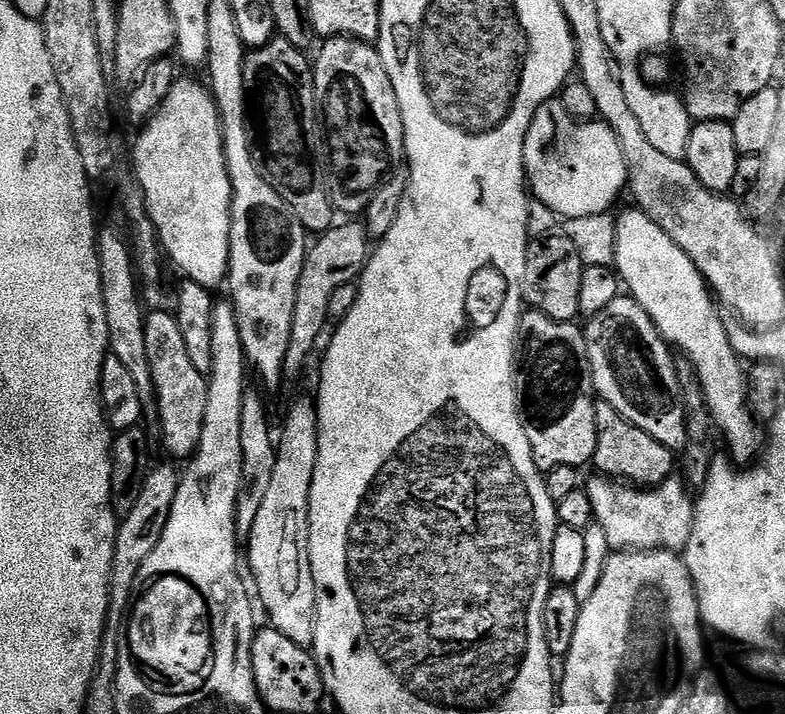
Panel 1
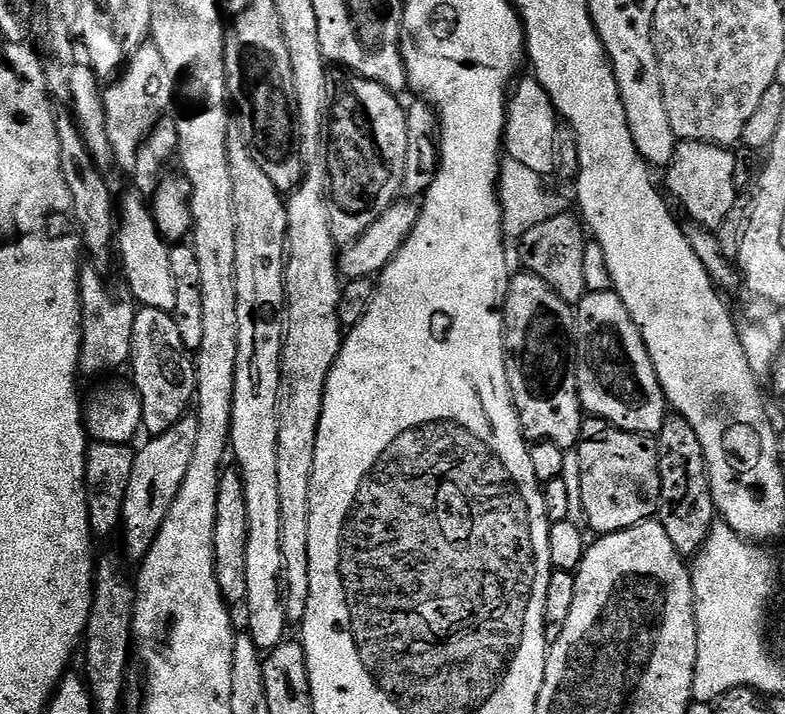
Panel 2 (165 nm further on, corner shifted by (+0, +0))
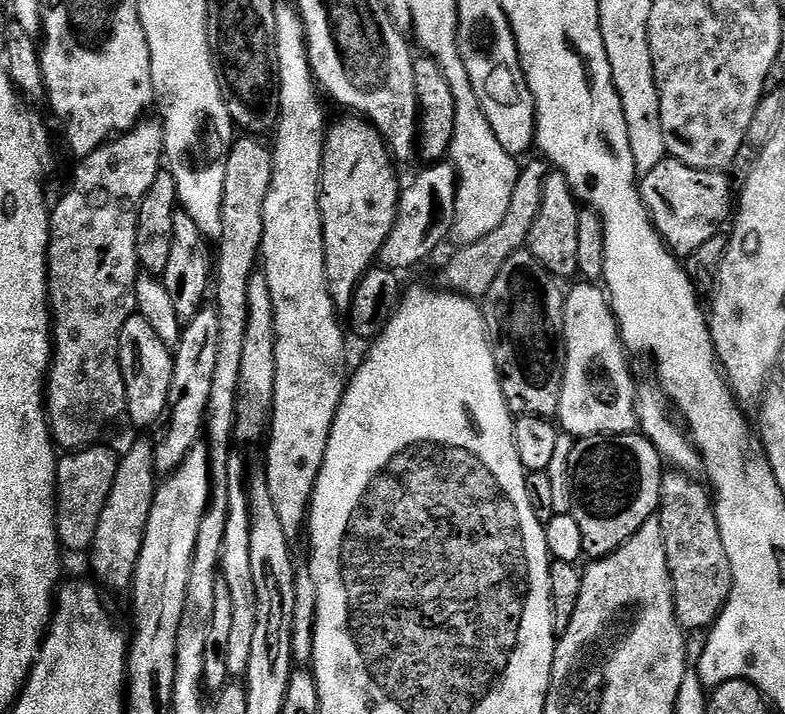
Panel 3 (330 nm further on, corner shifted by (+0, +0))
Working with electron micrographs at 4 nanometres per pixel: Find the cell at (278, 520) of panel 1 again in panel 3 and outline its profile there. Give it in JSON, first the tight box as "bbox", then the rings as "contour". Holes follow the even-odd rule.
{"bbox":[260,3,350,542],"contour":[[[277,3],[274,10],[274,26],[276,27],[276,75],[280,89],[280,119],[274,129],[276,144],[272,153],[272,165],[274,174],[270,182],[270,194],[266,194],[266,206],[264,207],[264,237],[260,254],[262,257],[262,271],[266,282],[270,286],[270,302],[274,302],[274,322],[276,323],[276,373],[274,374],[274,398],[272,399],[272,415],[270,417],[270,435],[268,440],[268,461],[262,468],[262,474],[268,480],[270,498],[274,502],[274,510],[278,510],[278,522],[282,522],[282,530],[286,530],[286,538],[290,542],[301,539],[306,528],[306,521],[312,506],[312,495],[316,489],[316,479],[324,465],[326,458],[326,446],[330,438],[330,430],[334,426],[334,418],[338,406],[344,397],[344,389],[350,379],[350,367],[348,368],[348,352],[344,349],[344,332],[342,320],[338,315],[338,309],[332,300],[326,278],[326,262],[324,261],[324,239],[322,238],[322,218],[320,217],[320,162],[324,159],[324,137],[326,135],[326,123],[324,124],[324,108],[316,97],[318,84],[312,74],[312,64],[308,60],[308,38],[304,34],[304,20],[300,17],[300,9],[295,3]]]}

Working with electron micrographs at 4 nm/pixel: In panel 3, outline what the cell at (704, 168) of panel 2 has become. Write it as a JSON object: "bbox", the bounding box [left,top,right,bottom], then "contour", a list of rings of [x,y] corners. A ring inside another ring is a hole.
{"bbox":[639,158,734,258],"contour":[[[665,158],[662,162],[658,162],[658,166],[654,166],[654,170],[643,173],[639,181],[640,197],[648,207],[649,214],[652,215],[652,225],[656,227],[656,233],[677,257],[687,258],[704,242],[714,238],[716,233],[724,228],[724,223],[725,225],[729,223],[734,212],[734,188],[732,192],[732,184],[724,176],[727,175],[723,171],[698,170],[694,166],[686,166],[681,160],[671,158]]]}

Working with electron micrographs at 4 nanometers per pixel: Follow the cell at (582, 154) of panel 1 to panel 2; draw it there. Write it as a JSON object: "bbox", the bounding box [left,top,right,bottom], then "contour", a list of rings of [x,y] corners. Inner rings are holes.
{"bbox":[502,78,558,178],"contour":[[[535,78],[523,80],[521,79],[511,89],[508,96],[508,120],[504,123],[502,148],[507,159],[522,162],[526,170],[534,170],[541,178],[544,178],[547,177],[547,172],[554,168],[554,161],[557,159],[554,138],[558,113],[552,104],[552,99],[548,97],[546,90]]]}

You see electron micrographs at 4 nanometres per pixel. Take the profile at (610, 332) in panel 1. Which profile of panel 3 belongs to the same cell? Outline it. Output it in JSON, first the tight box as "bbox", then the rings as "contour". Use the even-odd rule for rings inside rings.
{"bbox":[558,282,638,438],"contour":[[[579,282],[571,289],[567,289],[564,297],[564,381],[562,382],[562,398],[560,399],[560,410],[558,413],[558,424],[565,433],[573,438],[581,436],[621,436],[623,432],[636,432],[638,421],[636,419],[636,401],[638,399],[638,387],[636,380],[632,377],[632,368],[628,365],[630,353],[624,347],[624,340],[620,336],[620,323],[612,312],[612,301],[605,289],[596,282]]]}

